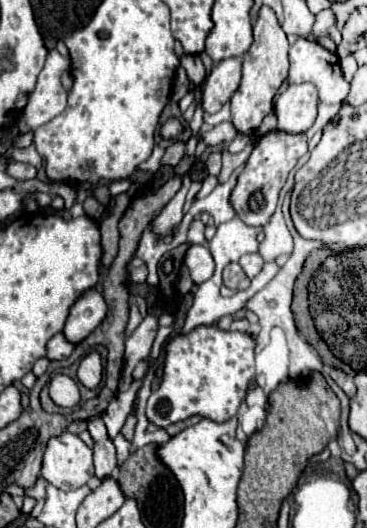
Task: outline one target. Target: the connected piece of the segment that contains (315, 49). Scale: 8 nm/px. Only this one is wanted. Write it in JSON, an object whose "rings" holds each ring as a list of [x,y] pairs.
{"rings":[[[300,36],[290,46],[288,82],[312,82],[318,88],[320,102],[324,104],[342,104],[350,90],[350,84],[342,76],[338,56],[306,36]]]}

